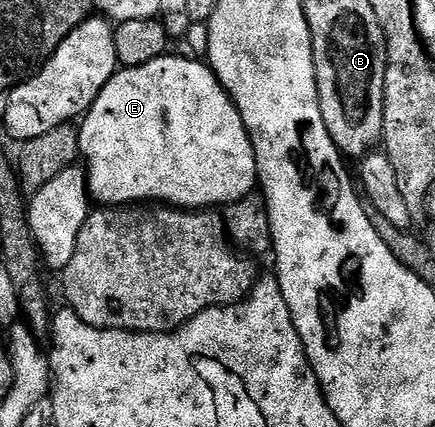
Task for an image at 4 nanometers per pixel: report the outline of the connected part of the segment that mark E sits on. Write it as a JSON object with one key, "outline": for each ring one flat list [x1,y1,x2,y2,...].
{"outline":[[183,55,184,57,172,56,159,57,142,67,121,68,106,83,106,87,102,87,98,99,94,99,94,103,79,122,80,157,86,166,88,192,93,202,104,207,132,207,137,203,159,203,189,211,208,211,213,207,233,205,238,199,242,199,247,193,251,193,257,188,256,146,252,144,250,135,246,131,246,123,242,121,238,107,232,102,230,95,214,75,211,65,188,55]]}

